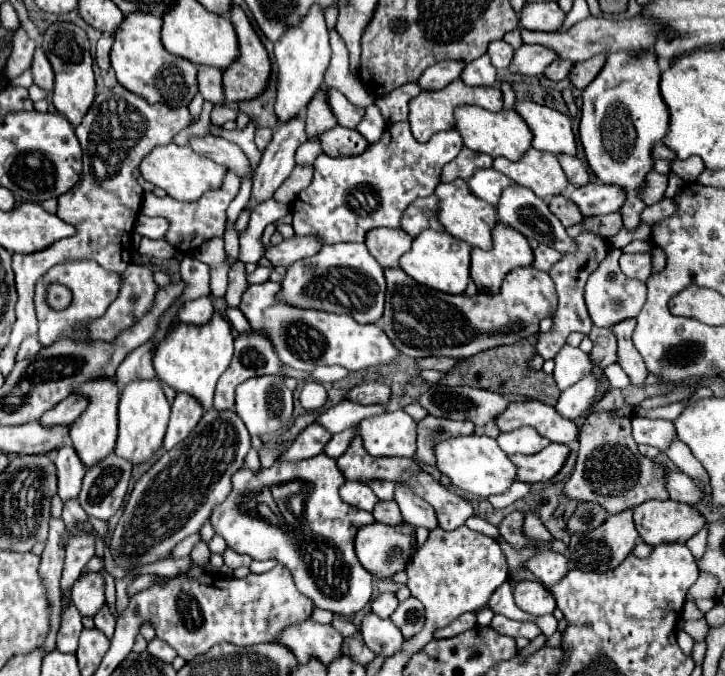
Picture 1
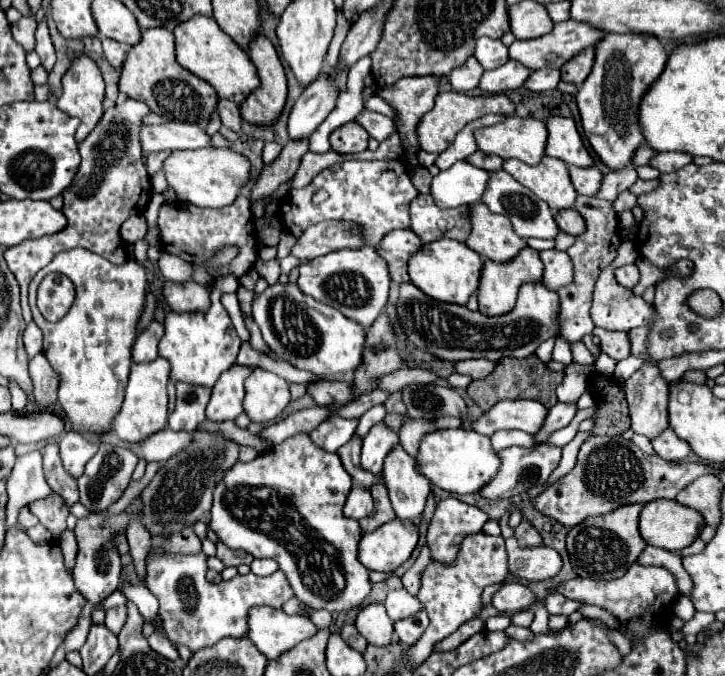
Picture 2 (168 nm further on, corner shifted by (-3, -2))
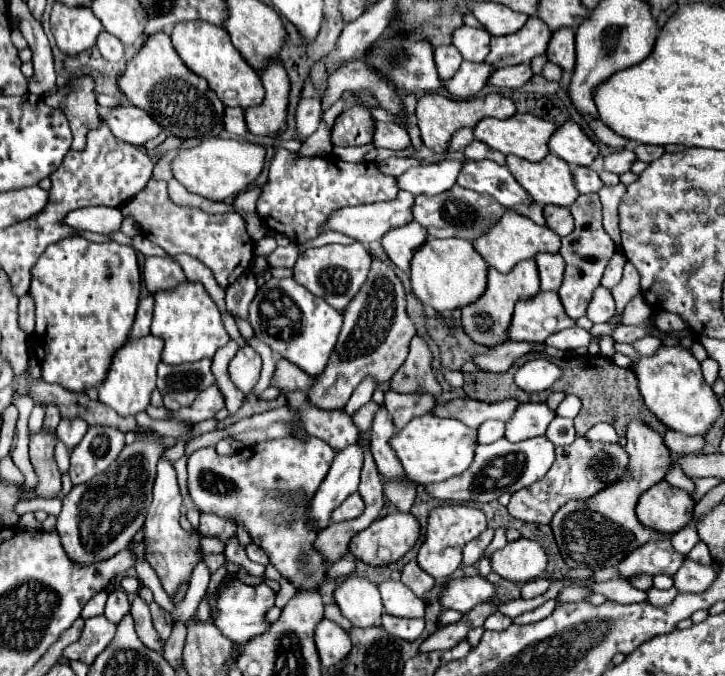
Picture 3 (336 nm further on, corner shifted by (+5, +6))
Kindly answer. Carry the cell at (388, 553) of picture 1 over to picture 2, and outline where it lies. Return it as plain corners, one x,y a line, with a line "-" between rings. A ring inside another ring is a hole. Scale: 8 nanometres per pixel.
394,519
362,535
358,545
358,559
368,571
392,573
412,555
416,543
418,527
412,521

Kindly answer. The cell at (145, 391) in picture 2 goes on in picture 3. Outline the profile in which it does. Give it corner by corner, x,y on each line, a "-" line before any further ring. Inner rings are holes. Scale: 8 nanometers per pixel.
146,335
140,339
128,339
112,357
104,381
98,385
100,401
112,407
120,415
136,415
144,411
150,403
150,393
156,387
156,365
162,353
162,339
156,335

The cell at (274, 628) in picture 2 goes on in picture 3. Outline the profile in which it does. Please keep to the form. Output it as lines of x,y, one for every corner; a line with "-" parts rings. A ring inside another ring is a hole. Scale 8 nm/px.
230,579
230,581
224,581
224,585
218,591
216,607
212,611
212,623
228,639
244,645
248,639
252,639
252,635
260,635
260,631
268,629
268,625
264,623
264,615
270,607
274,607
274,591
266,583
244,585
244,583
238,583
236,579

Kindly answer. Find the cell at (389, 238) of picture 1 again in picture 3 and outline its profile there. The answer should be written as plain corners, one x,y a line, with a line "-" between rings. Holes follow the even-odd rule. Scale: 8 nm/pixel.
412,221
404,227
396,227
388,231
382,237
382,247
386,249
388,257
396,267
400,267
402,271
410,271
410,261
414,253
426,243
426,239
428,239
428,231
420,223

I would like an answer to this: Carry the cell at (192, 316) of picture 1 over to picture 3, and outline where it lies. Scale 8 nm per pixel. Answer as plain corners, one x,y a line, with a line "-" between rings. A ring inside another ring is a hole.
146,257
142,277
150,293
172,289
186,279
182,267
172,257

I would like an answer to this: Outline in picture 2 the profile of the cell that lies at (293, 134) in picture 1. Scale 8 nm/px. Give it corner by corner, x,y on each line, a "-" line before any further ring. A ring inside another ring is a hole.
320,73
320,77
310,83
294,103
288,119
288,135
292,141
308,139
316,127
328,117
328,113
334,109
338,99
336,85
332,79
328,79
326,73

